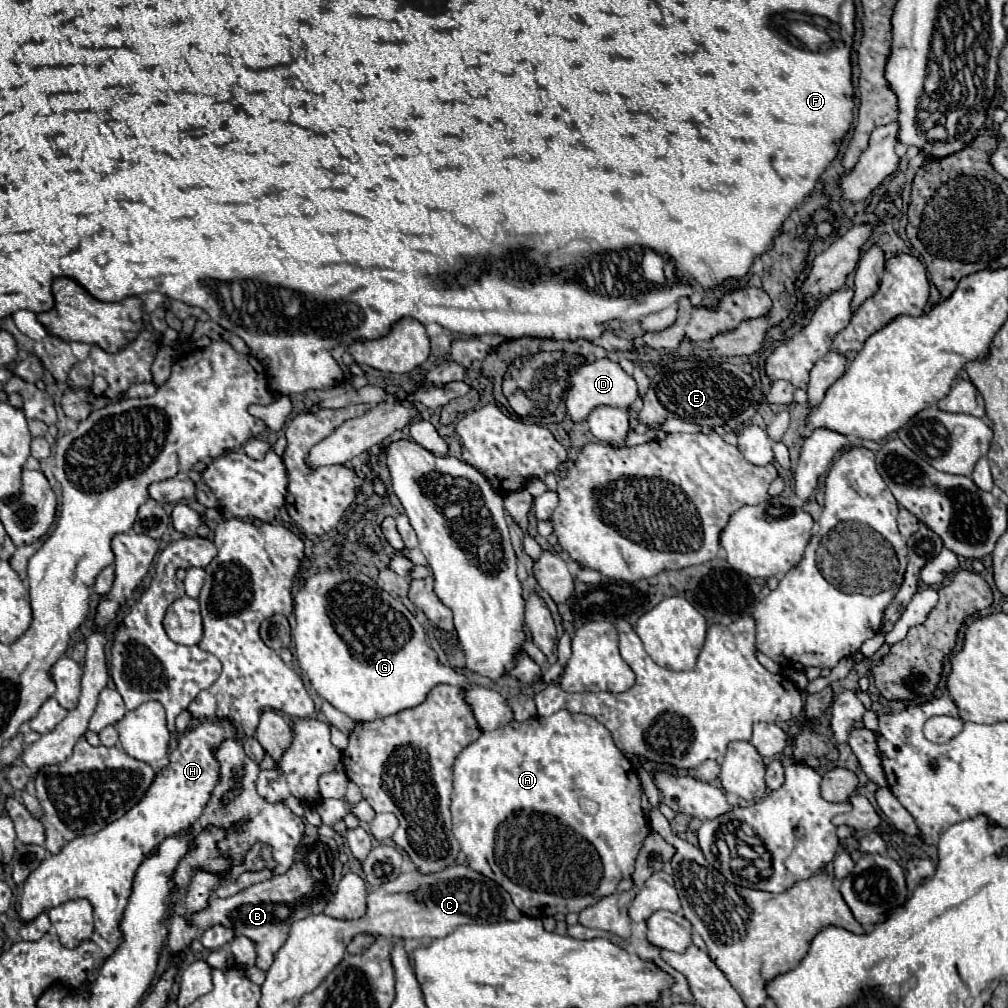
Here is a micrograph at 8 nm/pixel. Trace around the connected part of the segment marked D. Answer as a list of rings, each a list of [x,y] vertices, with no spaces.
[[[598,359],[590,365],[582,365],[572,377],[570,377],[570,389],[566,391],[566,411],[574,423],[586,421],[586,417],[592,413],[594,407],[610,405],[618,409],[630,409],[630,405],[638,397],[636,381],[622,371],[622,367],[610,359]]]

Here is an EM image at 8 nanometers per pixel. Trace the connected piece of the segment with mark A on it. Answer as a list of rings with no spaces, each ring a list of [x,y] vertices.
[[[566,709],[550,715],[550,717],[532,717],[522,723],[510,721],[508,725],[494,729],[494,731],[484,731],[472,745],[468,745],[454,763],[454,791],[452,791],[452,833],[460,843],[460,851],[466,855],[468,865],[482,873],[484,877],[496,881],[500,887],[504,887],[514,905],[528,917],[550,917],[556,913],[580,913],[582,909],[594,905],[598,899],[612,895],[618,887],[618,883],[626,877],[632,875],[634,869],[634,859],[640,851],[640,845],[644,837],[648,835],[648,819],[642,815],[640,807],[640,779],[636,775],[636,769],[632,763],[624,757],[624,753],[614,745],[610,731],[600,725],[594,717],[582,715],[582,713],[570,713]]]

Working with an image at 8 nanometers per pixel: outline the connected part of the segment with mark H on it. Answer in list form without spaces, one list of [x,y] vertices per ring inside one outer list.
[[[206,719],[194,729],[188,729],[178,739],[178,747],[168,753],[168,765],[156,773],[144,797],[128,813],[108,823],[98,833],[68,841],[58,855],[50,855],[36,871],[30,873],[22,889],[22,903],[18,911],[20,921],[32,921],[46,907],[86,897],[94,907],[94,931],[110,943],[120,941],[120,921],[132,893],[136,869],[164,839],[194,827],[212,795],[212,789],[218,785],[220,763],[214,757],[214,749],[218,749],[224,739],[236,737],[238,735],[230,719]]]

